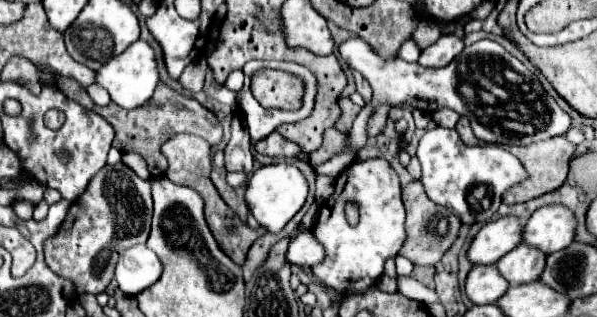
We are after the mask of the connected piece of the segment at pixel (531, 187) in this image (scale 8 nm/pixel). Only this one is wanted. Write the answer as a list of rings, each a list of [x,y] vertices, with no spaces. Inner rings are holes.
[[[565,137],[545,139],[545,141],[539,141],[539,143],[531,143],[527,147],[515,147],[513,145],[511,153],[523,161],[523,165],[527,167],[529,179],[519,183],[519,187],[509,189],[503,195],[503,203],[505,205],[515,205],[515,203],[523,203],[523,201],[529,201],[529,199],[535,199],[539,195],[545,195],[545,193],[551,193],[551,191],[559,189],[565,183],[565,179],[567,179],[569,159],[573,157],[573,151],[575,151],[575,145],[565,141]]]

